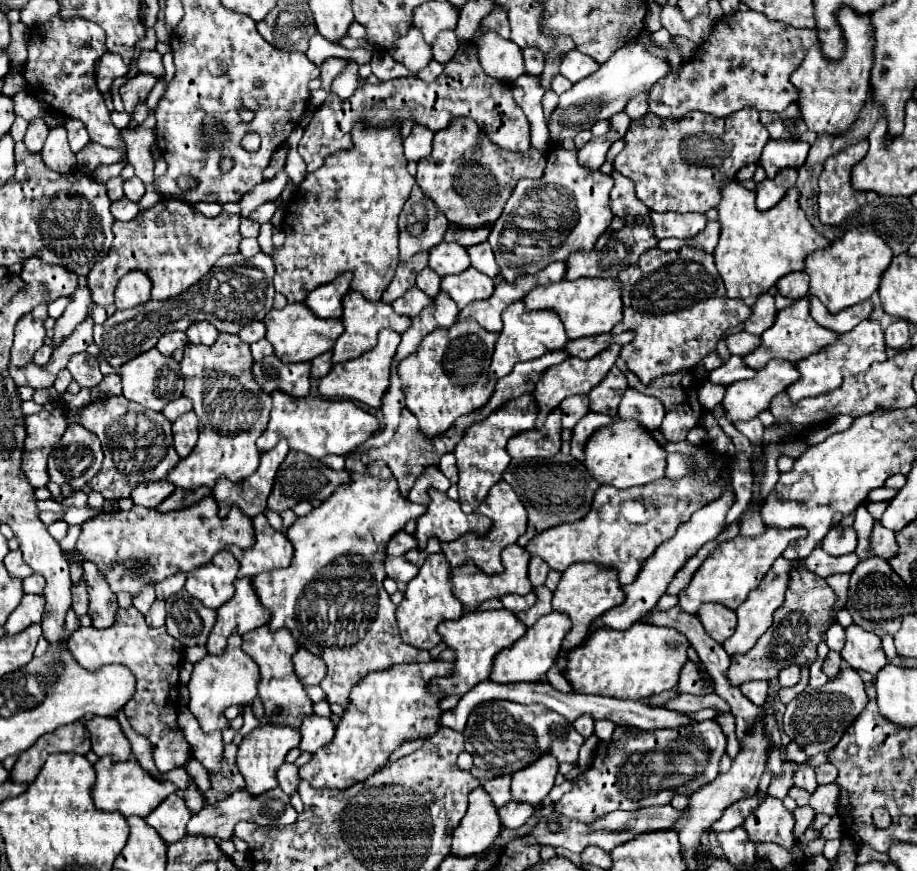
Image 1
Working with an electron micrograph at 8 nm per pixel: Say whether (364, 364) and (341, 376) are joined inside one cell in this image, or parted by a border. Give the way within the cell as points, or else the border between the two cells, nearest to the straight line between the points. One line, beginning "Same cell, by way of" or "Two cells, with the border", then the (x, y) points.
Same cell, by way of (353, 373)

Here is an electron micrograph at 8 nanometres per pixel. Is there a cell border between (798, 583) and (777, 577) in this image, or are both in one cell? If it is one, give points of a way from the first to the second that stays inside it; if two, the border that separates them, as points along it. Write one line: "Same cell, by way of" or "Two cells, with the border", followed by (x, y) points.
Two cells, with the border (747, 651), (750, 651), (755, 646), (757, 639), (771, 627), (775, 611), (781, 608), (793, 562)

